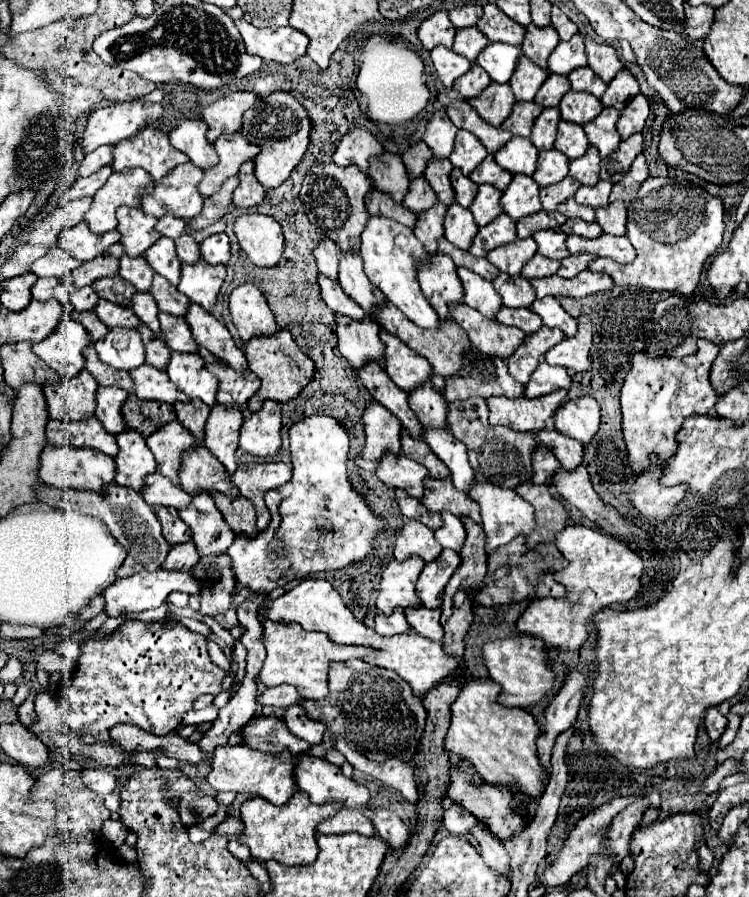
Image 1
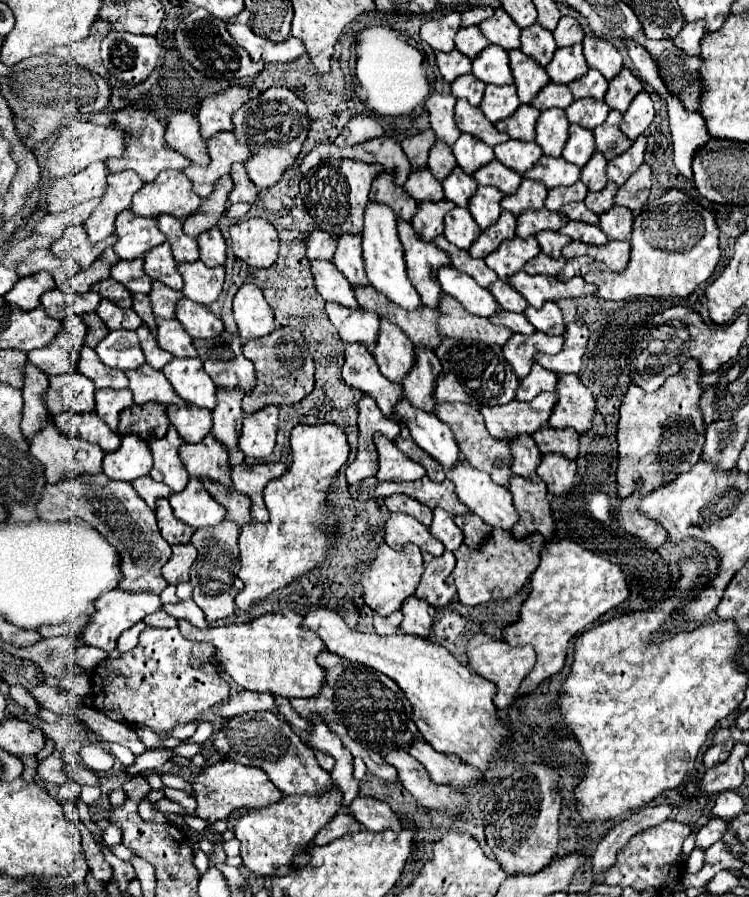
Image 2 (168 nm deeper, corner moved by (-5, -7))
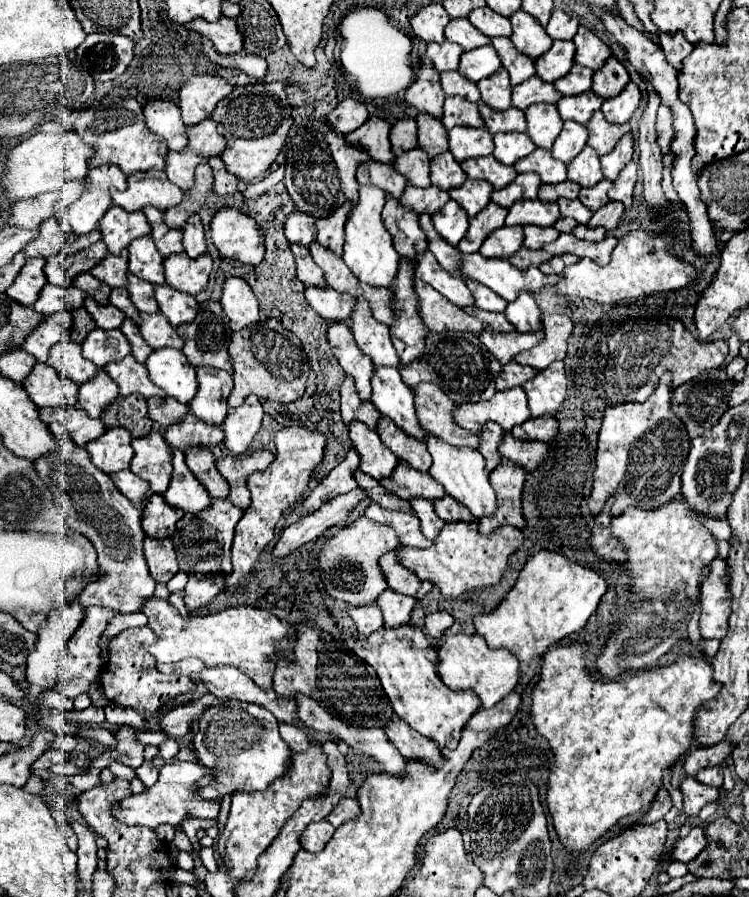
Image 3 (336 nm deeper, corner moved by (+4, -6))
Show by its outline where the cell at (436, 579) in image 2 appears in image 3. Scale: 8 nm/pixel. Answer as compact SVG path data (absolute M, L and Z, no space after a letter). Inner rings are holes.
M392 551L380 559L380 567L384 571L384 577L388 581L388 587L396 593L418 597L418 591L422 589L422 581L416 577L414 571L404 567L398 559L398 553Z

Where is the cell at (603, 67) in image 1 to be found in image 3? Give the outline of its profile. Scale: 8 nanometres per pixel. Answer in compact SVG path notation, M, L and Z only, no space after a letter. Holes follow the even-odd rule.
M580 27L576 37L574 37L574 43L576 43L576 57L574 61L578 65L584 65L584 67L590 67L590 69L600 69L608 57L612 55L610 47L606 43L602 43L590 29L586 27Z

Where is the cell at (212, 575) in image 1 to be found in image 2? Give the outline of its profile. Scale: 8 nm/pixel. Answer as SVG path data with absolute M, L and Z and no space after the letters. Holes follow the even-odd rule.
M225 518L221 524L213 528L195 530L191 536L191 544L199 552L197 560L193 562L193 576L191 576L191 584L195 586L193 600L203 610L207 622L227 618L235 612L235 602L233 602L235 592L231 590L243 588L243 582L239 578L239 546L237 546L239 532L241 532L241 526Z

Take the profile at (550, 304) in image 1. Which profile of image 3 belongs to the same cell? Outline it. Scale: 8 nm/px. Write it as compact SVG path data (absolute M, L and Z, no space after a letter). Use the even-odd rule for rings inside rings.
M522 291L514 303L510 303L504 311L508 321L516 327L516 331L540 331L542 329L542 311L532 297L532 293Z

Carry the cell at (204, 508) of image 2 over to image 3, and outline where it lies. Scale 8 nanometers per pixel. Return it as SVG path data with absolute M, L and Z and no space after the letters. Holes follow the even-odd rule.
M172 449L172 481L170 487L164 493L164 499L168 505L182 509L184 513L200 513L208 509L210 499L208 493L204 491L204 485L194 479L192 471L188 471L188 465L184 461L184 453Z

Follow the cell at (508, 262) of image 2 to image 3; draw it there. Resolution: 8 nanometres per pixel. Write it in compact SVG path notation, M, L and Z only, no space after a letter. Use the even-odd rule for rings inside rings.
M500 227L496 229L492 235L488 235L488 239L482 243L480 247L480 255L488 257L488 259L510 259L510 255L514 255L520 247L522 247L524 235L522 235L522 227Z

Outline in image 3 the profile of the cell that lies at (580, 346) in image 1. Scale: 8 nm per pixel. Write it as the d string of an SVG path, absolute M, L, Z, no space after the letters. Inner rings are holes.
M546 315L542 317L542 323L544 323L544 333L546 333L544 343L528 351L522 351L514 359L516 363L530 365L538 371L542 371L544 367L550 367L554 361L564 361L568 337L574 329L572 319L566 315Z

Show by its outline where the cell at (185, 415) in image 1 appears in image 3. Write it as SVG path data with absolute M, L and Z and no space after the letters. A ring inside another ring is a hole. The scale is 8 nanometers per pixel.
M150 397L148 399L148 413L152 421L158 421L162 429L178 423L188 415L190 407L184 403L178 403L172 397Z

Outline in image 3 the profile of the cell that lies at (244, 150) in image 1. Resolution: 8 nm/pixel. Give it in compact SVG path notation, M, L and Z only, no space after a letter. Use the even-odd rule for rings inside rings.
M206 119L196 127L188 127L188 147L182 153L168 153L166 175L182 191L192 189L194 171L198 165L208 163L212 157L218 157L226 147L224 137L218 133L216 123Z

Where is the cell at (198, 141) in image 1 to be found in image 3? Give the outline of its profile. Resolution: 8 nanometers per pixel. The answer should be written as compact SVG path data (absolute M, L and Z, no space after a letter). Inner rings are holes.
M152 101L144 107L144 117L146 117L146 127L152 133L164 137L172 151L186 149L186 145L188 145L186 125L184 125L180 111L174 103Z

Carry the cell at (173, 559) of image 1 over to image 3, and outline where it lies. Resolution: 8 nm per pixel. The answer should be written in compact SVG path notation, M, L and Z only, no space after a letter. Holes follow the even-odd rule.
M146 537L144 555L148 559L150 575L158 583L166 585L180 571L172 539L150 539L150 537Z

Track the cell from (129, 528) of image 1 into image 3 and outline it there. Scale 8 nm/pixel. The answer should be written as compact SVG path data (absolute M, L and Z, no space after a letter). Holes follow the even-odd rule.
M84 447L76 451L58 451L56 455L36 459L34 467L56 497L56 503L64 507L64 519L68 527L86 535L98 551L98 563L104 575L98 581L86 585L78 601L82 605L112 607L114 611L120 611L120 615L140 611L142 605L154 595L156 587L156 581L148 573L142 549L146 539L146 533L142 531L142 511L132 505L128 497L116 491L116 485L106 473L92 465Z

